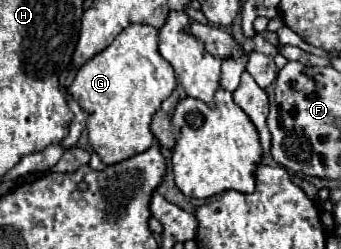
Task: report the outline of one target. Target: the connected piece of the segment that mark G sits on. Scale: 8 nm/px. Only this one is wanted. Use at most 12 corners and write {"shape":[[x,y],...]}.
{"shape":[[130,24],[70,84],[104,164],[154,144],[176,88],[158,30]]}

